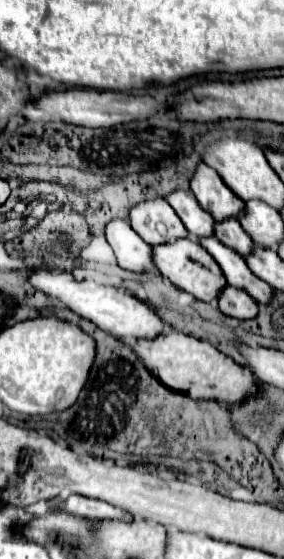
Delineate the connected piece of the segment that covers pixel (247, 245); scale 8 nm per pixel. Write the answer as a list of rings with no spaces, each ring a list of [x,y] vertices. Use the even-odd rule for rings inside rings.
[[[236,219],[216,223],[214,235],[222,245],[228,245],[230,249],[234,249],[242,257],[248,257],[254,251],[254,241],[244,233],[242,225]]]

